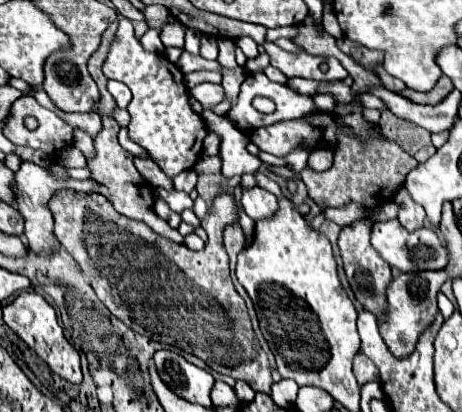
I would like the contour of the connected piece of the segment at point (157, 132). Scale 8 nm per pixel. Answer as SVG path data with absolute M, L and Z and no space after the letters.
M122 18L116 37L110 45L108 57L102 65L102 71L108 79L122 81L132 91L132 101L128 105L128 113L132 117L128 125L130 139L136 141L150 155L150 159L154 159L154 163L166 173L168 179L176 177L186 169L192 169L198 155L202 155L202 139L206 137L206 125L198 115L202 111L202 105L194 97L190 97L188 103L188 91L180 69L164 55L146 51L134 37L131 21Z

